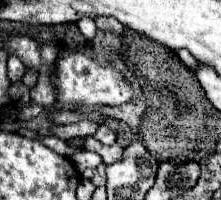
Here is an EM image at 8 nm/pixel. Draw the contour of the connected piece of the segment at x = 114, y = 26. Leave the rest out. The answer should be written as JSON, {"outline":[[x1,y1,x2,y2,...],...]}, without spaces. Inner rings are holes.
{"outline":[[98,16,94,19,98,29,103,31,110,31,115,34,122,34,124,26,113,17]]}

